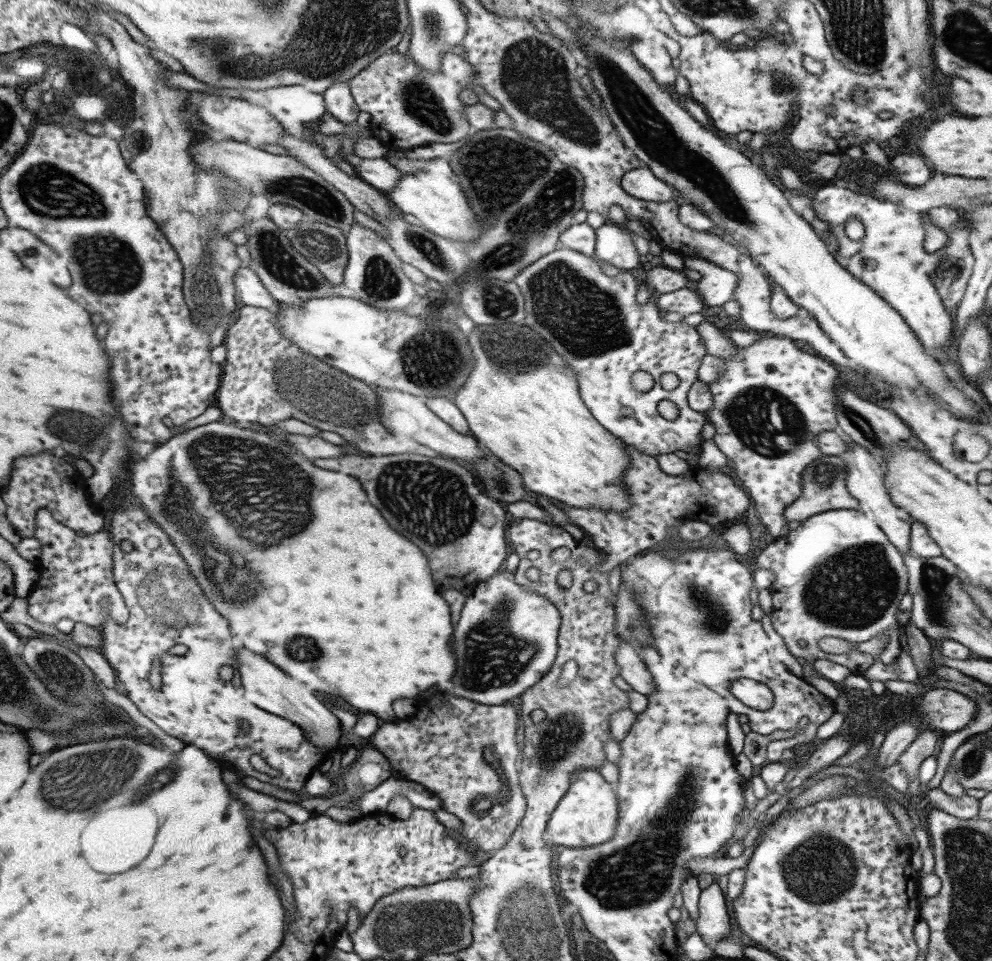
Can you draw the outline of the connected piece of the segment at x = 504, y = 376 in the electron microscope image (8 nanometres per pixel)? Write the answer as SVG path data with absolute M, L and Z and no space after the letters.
M480 325L467 335L475 363L462 390L456 393L453 400L465 416L471 436L492 455L519 472L523 484L539 495L573 507L596 507L617 513L631 509L633 502L623 483L623 472L631 465L625 450L628 444L624 444L592 416L580 396L576 377L568 374L566 361L556 352L548 352L540 362L524 370L502 368L492 362L482 348L482 331L486 327Z

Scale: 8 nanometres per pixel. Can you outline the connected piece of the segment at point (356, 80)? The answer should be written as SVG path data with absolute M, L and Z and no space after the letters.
M398 51L381 54L348 80L348 83L358 108L371 116L372 136L388 146L390 151L408 150L431 142L450 144L469 135L469 124L463 113L466 105L458 97L462 89L460 83L444 73L429 73L426 69L421 69L410 55L400 54Z

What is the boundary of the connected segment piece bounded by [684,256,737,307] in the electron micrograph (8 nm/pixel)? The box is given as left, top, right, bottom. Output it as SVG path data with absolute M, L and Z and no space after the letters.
M697 256L684 258L684 262L686 267L698 270L701 274L695 291L702 297L705 306L723 306L733 300L733 290L737 285L737 276L733 272Z

